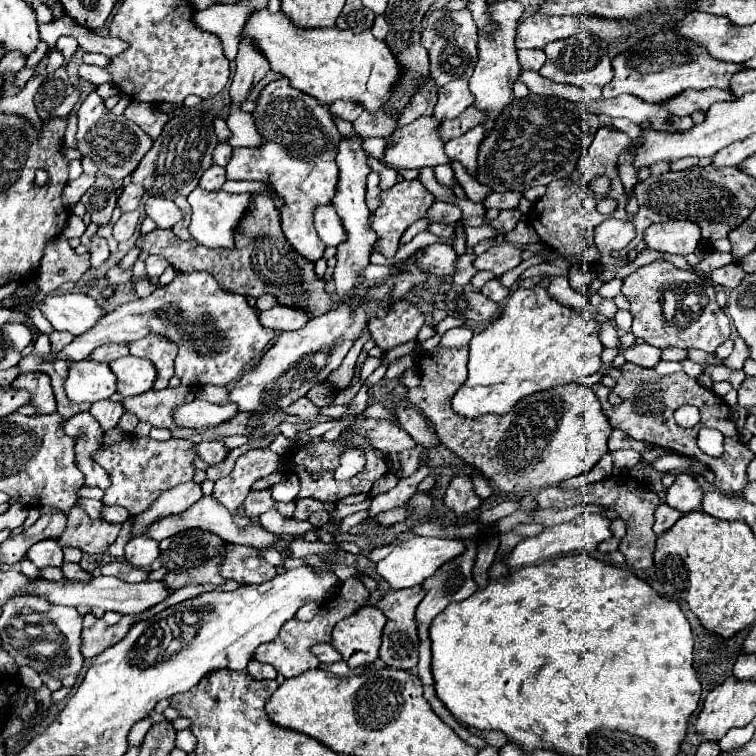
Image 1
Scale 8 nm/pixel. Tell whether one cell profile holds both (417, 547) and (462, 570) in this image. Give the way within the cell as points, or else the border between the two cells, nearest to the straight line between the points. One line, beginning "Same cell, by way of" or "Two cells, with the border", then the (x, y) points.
Two cells, with the border (422, 585), (446, 562), (461, 556), (466, 551), (463, 539)

